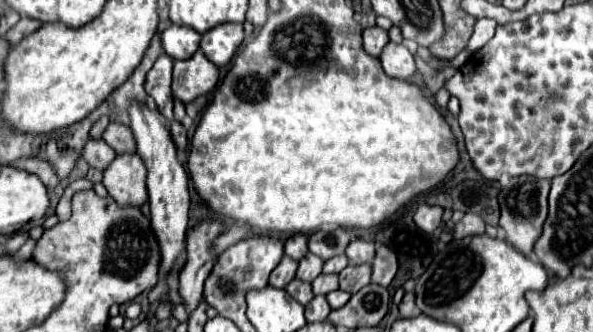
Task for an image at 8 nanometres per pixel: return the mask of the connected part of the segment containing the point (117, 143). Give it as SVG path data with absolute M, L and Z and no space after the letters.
M110 121L102 139L116 151L116 153L126 153L126 151L134 151L136 149L136 141L134 135L130 131L128 125L122 125L118 121Z

